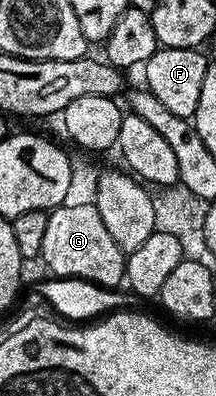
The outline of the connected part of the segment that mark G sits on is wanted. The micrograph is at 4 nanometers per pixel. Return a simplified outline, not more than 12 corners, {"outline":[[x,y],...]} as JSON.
{"outline":[[94,205],[49,211],[55,279],[118,288],[126,259]]}

